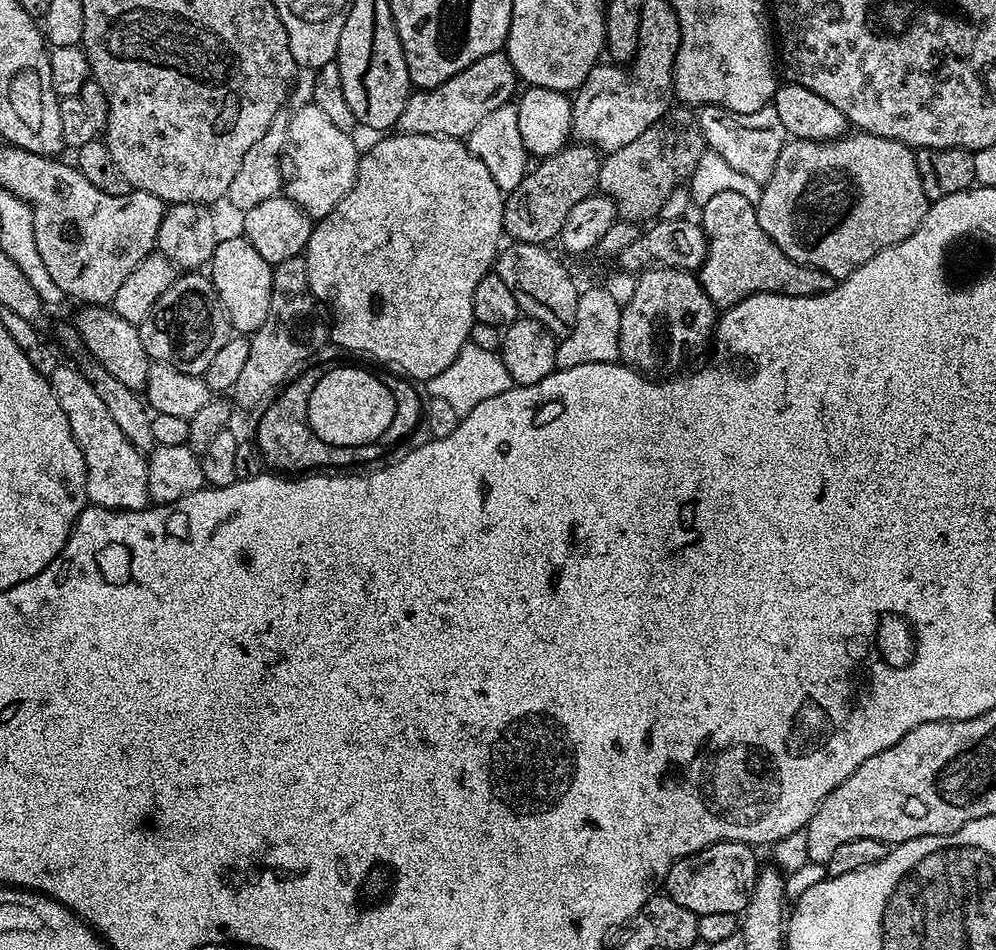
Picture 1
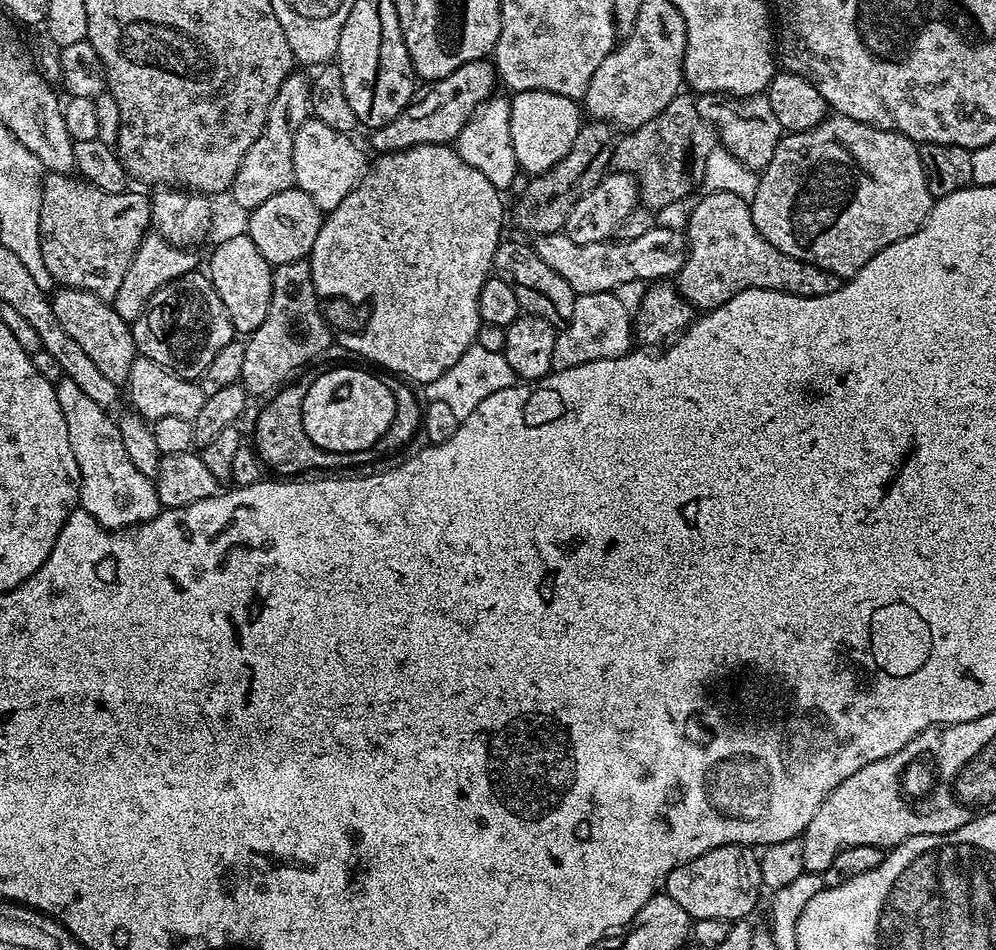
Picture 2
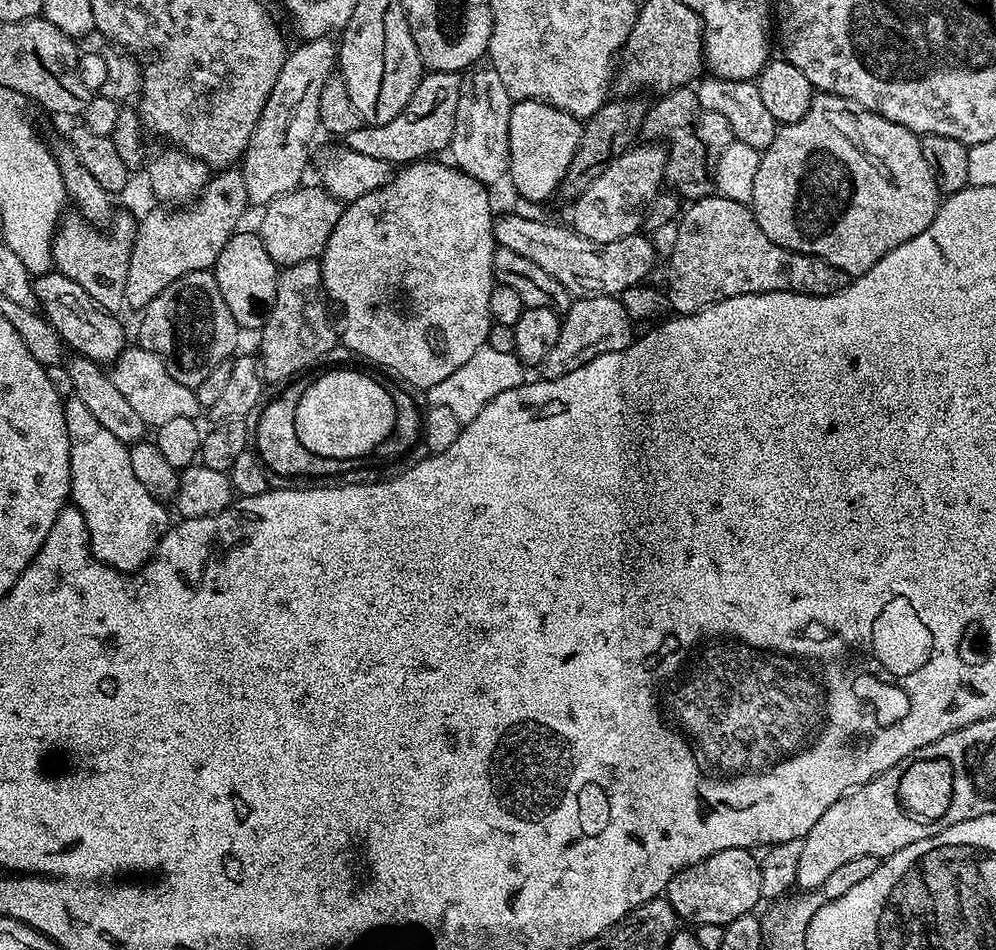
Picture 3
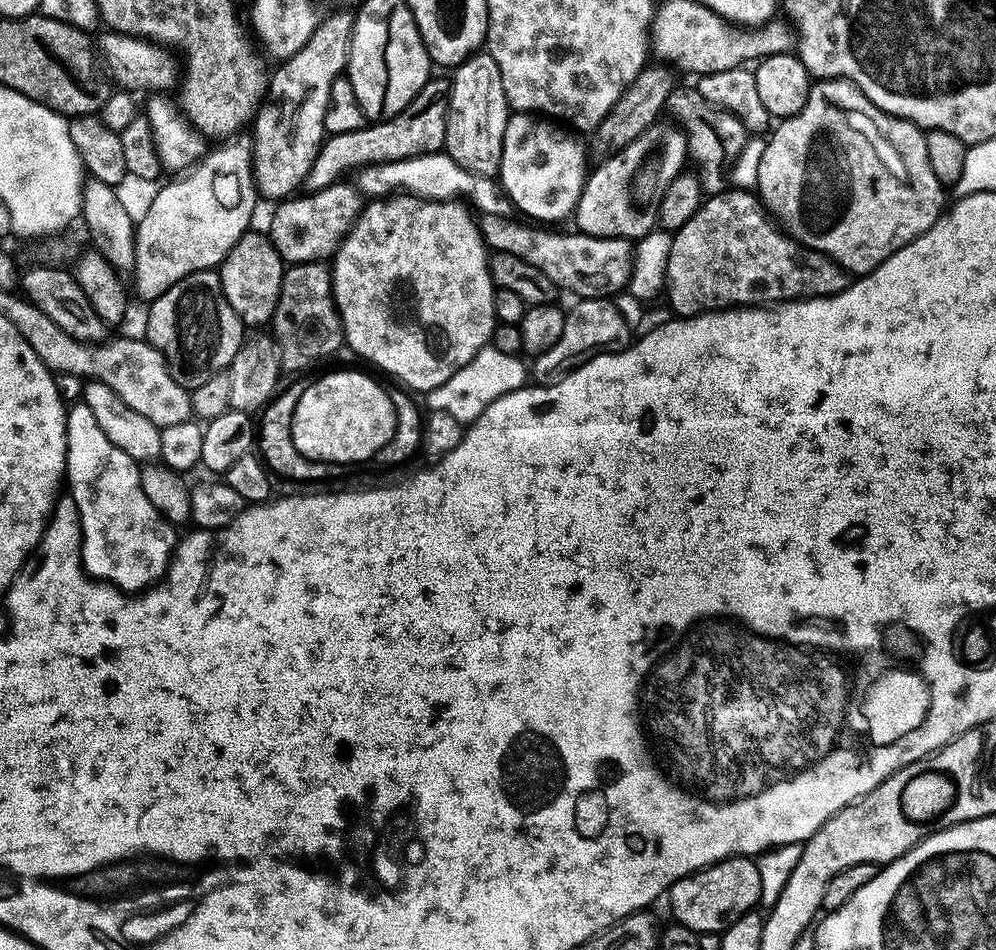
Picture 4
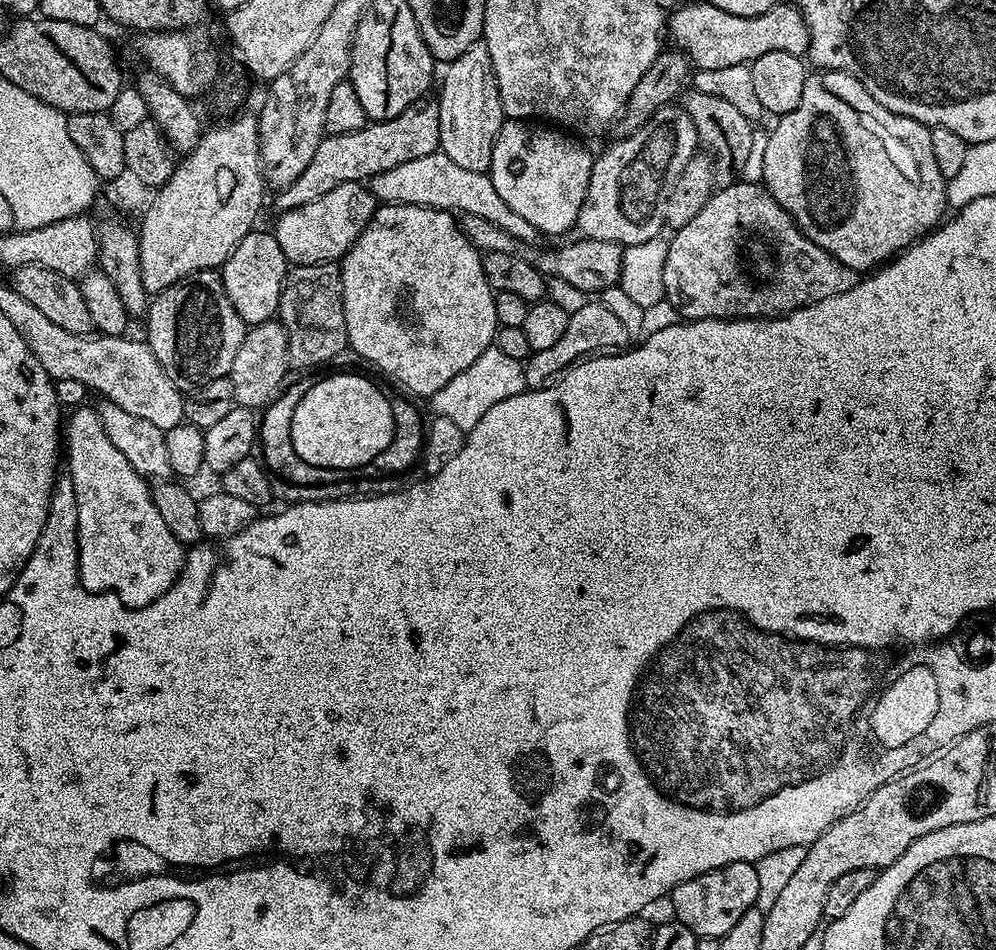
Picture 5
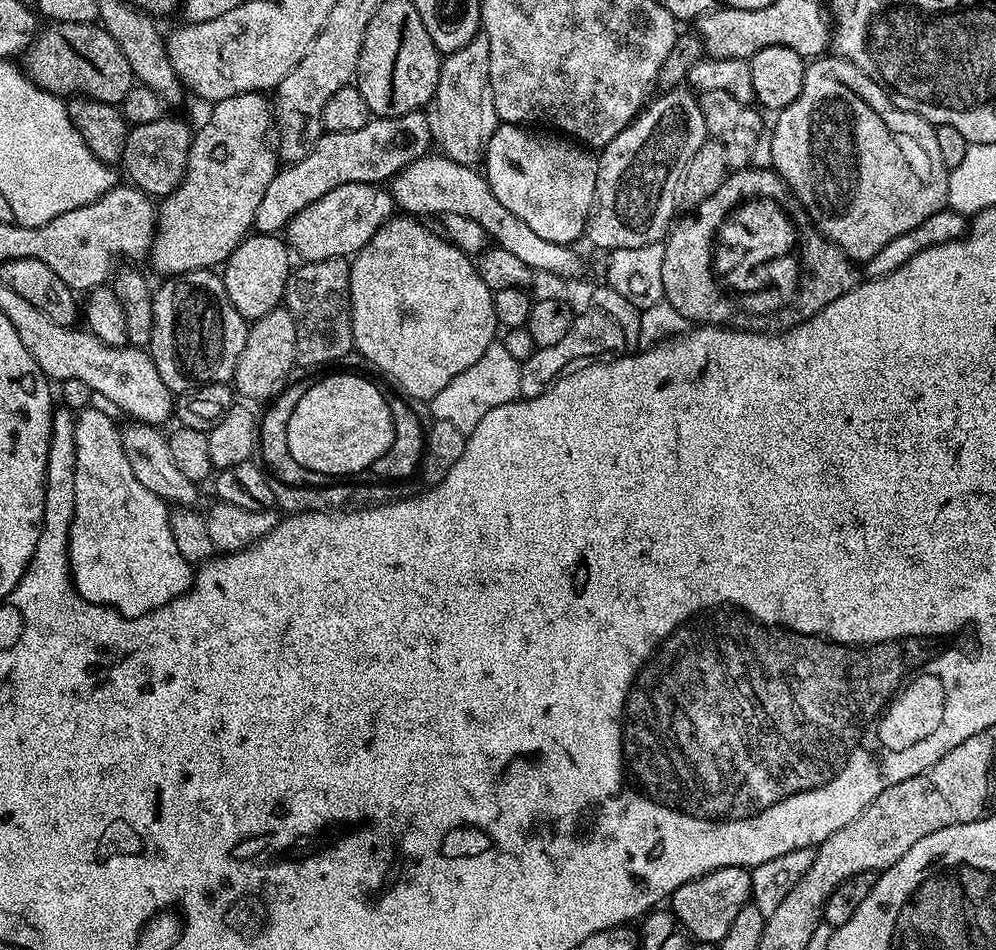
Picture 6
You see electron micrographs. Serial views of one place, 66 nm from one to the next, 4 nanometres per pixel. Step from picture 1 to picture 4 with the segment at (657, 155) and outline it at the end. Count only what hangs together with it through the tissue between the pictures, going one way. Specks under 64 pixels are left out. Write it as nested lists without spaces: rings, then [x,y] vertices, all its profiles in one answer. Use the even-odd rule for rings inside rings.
[[[676,86],[669,95],[666,112],[667,115],[673,116],[671,119],[679,125],[686,137],[686,152],[691,163],[692,160],[696,163],[694,172],[701,189],[708,194],[725,191],[726,160],[724,164],[724,156],[729,155],[728,157],[734,158],[750,138],[742,122],[733,112],[727,112],[725,108],[717,108],[715,104],[702,98],[702,94],[698,94],[692,86],[688,88]]]

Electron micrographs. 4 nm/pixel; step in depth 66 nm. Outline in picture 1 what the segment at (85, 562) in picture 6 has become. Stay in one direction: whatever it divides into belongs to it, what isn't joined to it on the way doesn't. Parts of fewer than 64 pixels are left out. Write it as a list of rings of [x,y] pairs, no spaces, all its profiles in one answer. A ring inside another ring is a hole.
[[[61,366],[50,377],[58,406],[66,410],[70,430],[82,450],[86,462],[86,494],[88,504],[97,508],[113,508],[116,512],[139,512],[149,507],[148,462],[145,453],[139,452],[122,434],[118,422],[110,418],[106,402],[98,398],[98,390],[84,377],[79,367]]]

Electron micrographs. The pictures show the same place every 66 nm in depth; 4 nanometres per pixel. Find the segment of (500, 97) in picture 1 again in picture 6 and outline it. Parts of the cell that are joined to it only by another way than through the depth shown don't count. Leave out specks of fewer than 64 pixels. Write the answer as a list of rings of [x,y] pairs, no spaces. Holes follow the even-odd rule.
[[[423,111],[407,112],[401,116],[381,116],[369,119],[362,130],[349,132],[324,132],[316,139],[316,145],[298,162],[281,167],[276,177],[266,186],[266,194],[262,194],[262,203],[258,205],[258,214],[254,225],[255,231],[260,234],[276,234],[287,229],[288,223],[293,220],[307,204],[318,202],[322,194],[330,194],[338,186],[347,184],[375,184],[391,181],[397,172],[419,160],[429,151],[432,139],[432,126],[429,117]]]

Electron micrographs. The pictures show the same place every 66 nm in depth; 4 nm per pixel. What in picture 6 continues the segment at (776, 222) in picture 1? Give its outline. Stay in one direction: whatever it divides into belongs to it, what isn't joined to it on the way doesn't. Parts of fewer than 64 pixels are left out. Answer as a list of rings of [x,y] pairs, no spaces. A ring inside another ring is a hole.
[[[835,54],[825,55],[823,58],[816,58],[805,67],[804,81],[802,82],[802,94],[790,102],[790,106],[779,109],[776,125],[770,129],[772,138],[772,162],[771,167],[777,176],[787,184],[797,204],[806,213],[807,219],[821,236],[825,236],[829,242],[840,248],[845,256],[853,262],[865,262],[878,254],[888,242],[898,238],[899,235],[906,234],[907,231],[914,230],[920,223],[925,222],[931,215],[942,211],[948,204],[948,173],[942,162],[942,154],[938,154],[938,138],[936,137],[936,128],[923,120],[916,112],[907,112],[894,102],[890,102],[876,80],[871,80],[858,66],[854,66],[848,60],[841,60]]]

